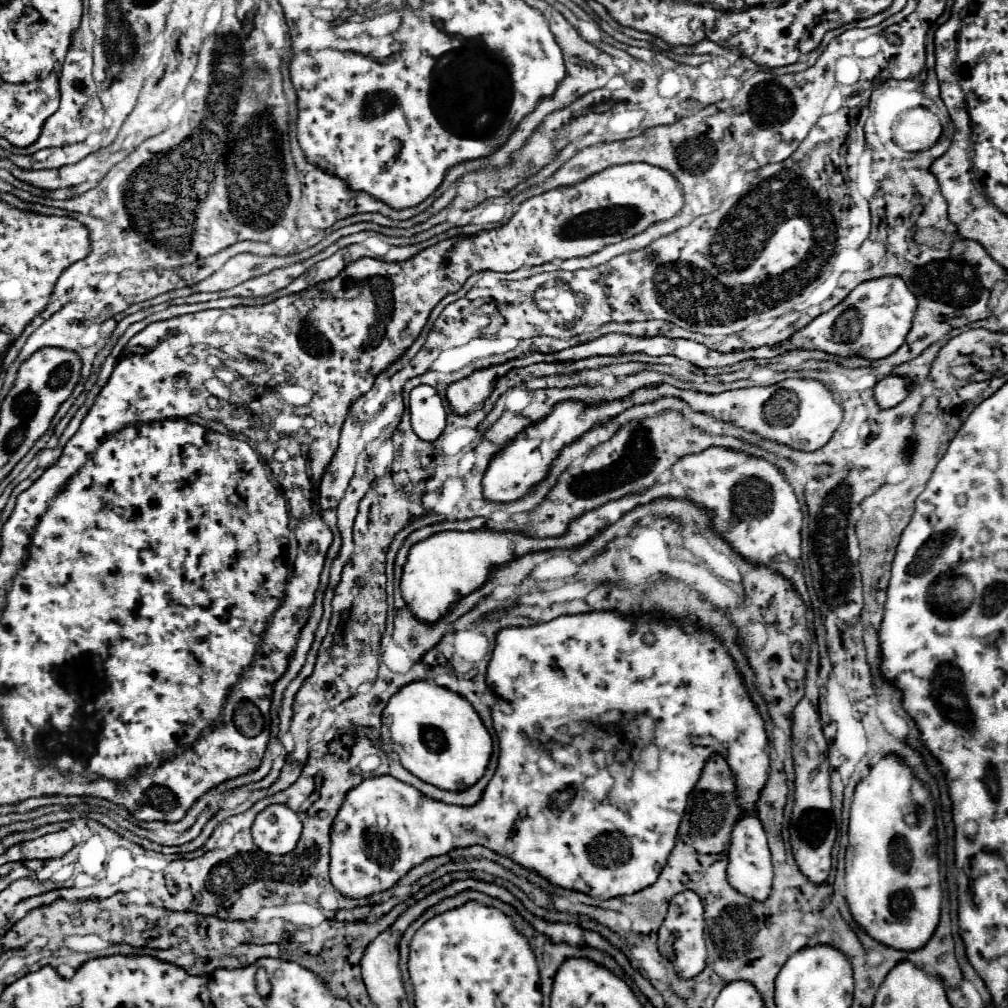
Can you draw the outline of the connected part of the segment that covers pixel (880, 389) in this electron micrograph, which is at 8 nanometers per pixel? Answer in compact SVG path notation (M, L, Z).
M890 375L876 383L874 399L880 409L890 409L890 407L896 407L906 397L906 389L908 389L906 379Z

